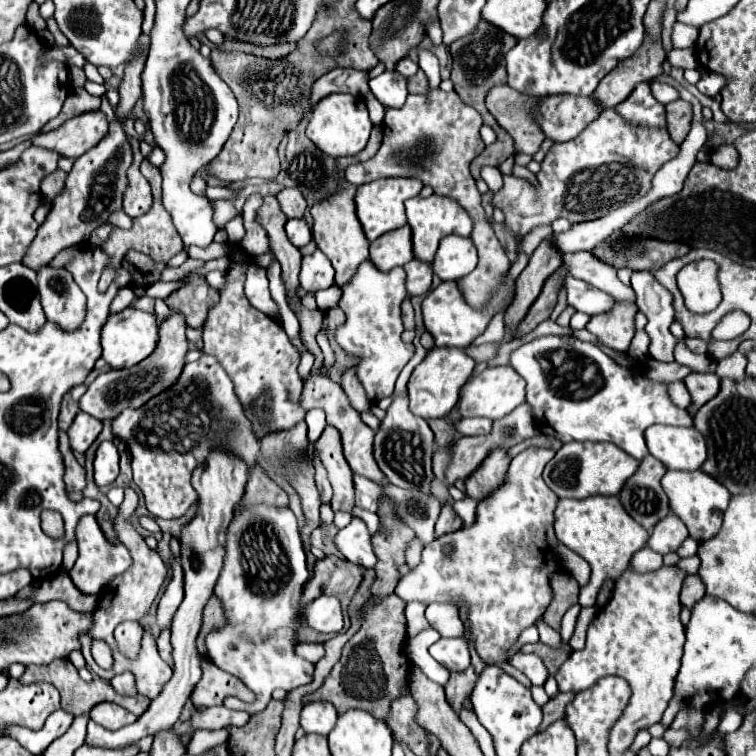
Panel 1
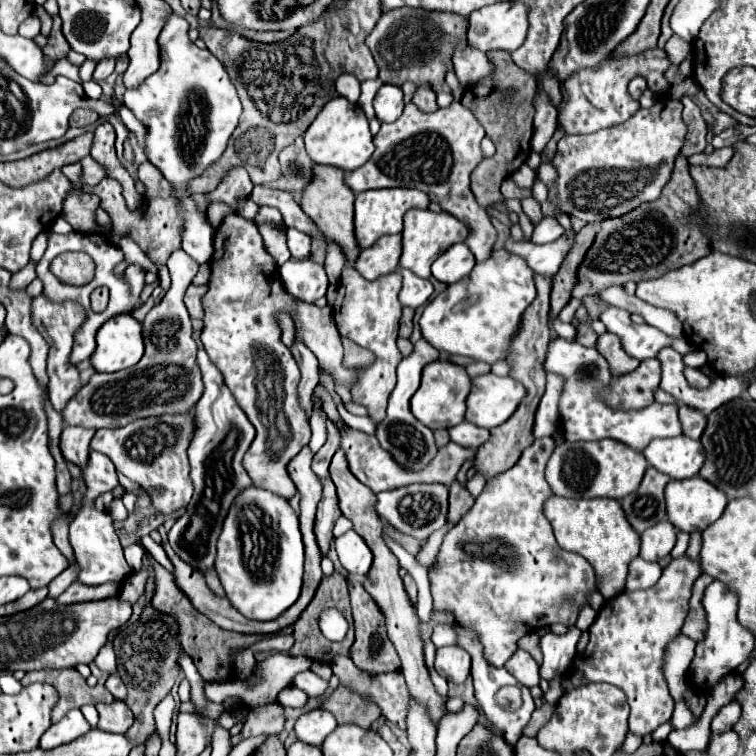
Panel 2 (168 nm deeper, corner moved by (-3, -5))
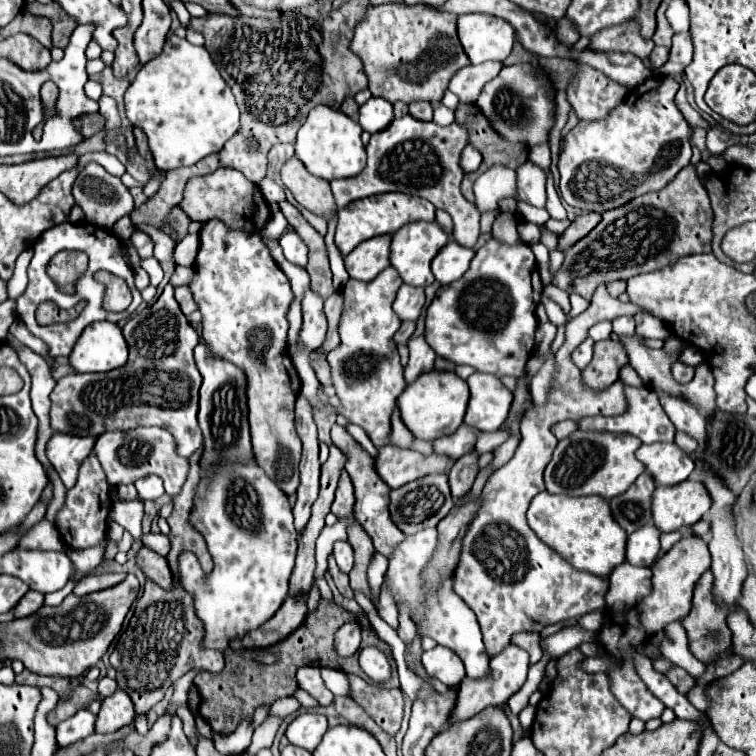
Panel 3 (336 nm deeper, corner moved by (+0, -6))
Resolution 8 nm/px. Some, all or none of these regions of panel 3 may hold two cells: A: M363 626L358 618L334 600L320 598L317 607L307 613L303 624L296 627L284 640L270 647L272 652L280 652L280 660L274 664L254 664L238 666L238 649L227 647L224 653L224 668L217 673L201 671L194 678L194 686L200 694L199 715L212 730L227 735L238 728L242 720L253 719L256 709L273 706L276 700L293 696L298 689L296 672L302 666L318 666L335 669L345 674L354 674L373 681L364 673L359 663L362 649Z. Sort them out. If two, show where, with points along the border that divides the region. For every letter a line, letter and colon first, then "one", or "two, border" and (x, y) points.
A: two, border (355, 618), (347, 620), (335, 632), (334, 646), (343, 656), (358, 653)

